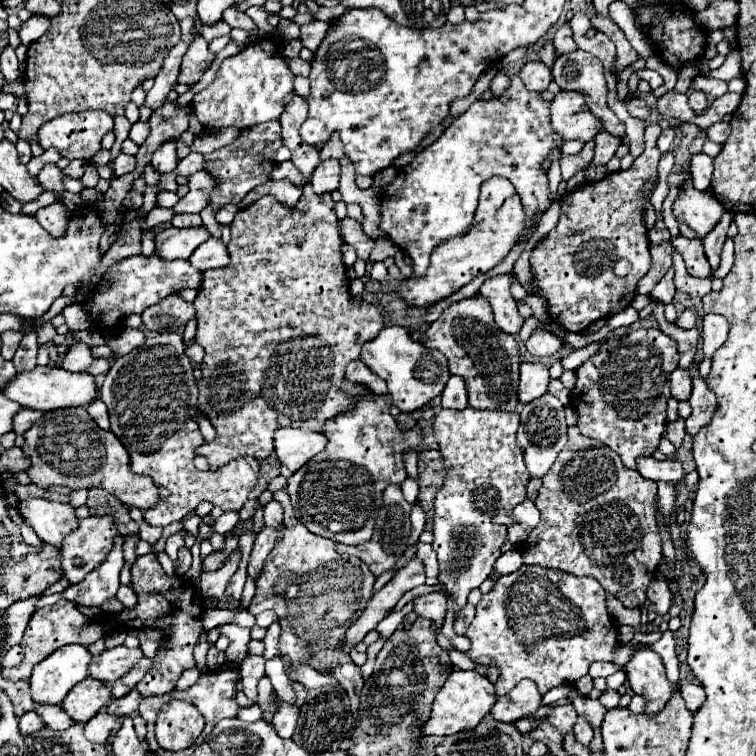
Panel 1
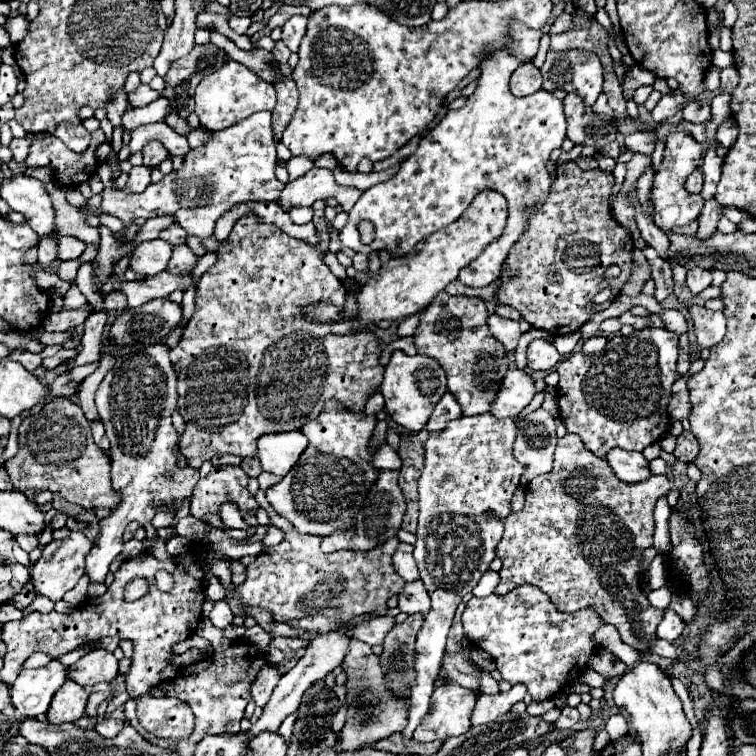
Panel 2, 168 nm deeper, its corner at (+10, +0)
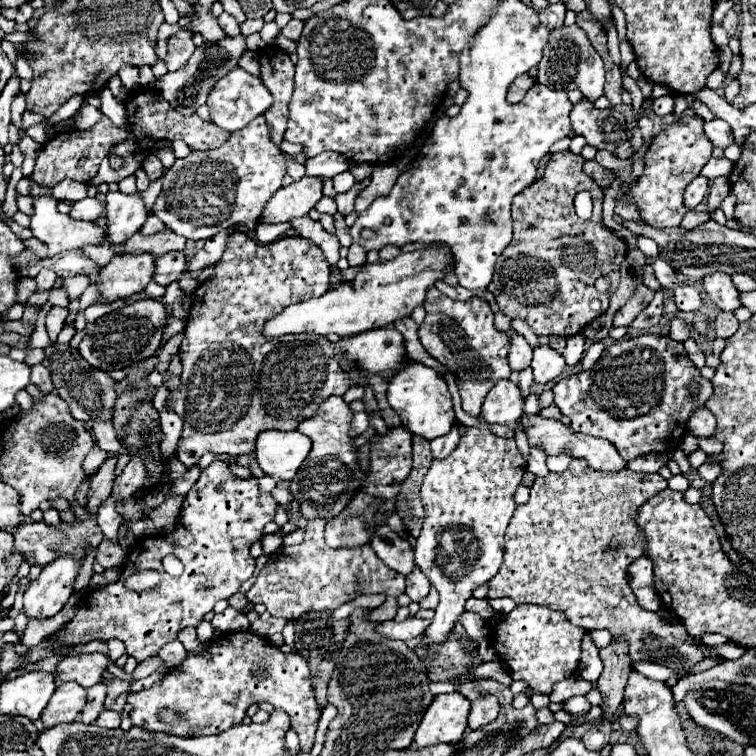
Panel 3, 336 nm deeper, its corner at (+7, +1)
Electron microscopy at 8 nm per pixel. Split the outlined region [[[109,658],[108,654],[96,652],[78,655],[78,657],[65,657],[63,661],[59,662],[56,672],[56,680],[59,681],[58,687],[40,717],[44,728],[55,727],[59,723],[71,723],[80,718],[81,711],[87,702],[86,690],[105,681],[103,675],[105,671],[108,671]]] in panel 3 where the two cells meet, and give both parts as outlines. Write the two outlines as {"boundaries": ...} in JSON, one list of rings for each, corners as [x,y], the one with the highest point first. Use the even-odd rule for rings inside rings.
{"boundaries":[[[[96,652],[78,657],[65,657],[59,662],[56,680],[59,682],[73,681],[84,689],[104,682],[103,675],[108,671],[108,654]]],[[[73,681],[59,682],[49,704],[41,713],[44,728],[78,720],[86,702],[87,691],[81,685]]]]}

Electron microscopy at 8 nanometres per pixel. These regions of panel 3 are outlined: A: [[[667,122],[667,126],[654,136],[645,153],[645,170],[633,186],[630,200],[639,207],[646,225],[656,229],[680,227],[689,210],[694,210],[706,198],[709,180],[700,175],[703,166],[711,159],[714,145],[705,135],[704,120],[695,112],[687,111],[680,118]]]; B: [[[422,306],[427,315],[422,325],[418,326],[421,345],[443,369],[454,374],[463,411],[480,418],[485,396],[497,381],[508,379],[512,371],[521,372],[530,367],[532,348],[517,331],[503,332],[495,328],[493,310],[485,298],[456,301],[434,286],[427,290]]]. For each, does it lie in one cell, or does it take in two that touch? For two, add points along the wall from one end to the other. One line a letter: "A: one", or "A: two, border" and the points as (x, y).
A: two, border (699, 174), (686, 186), (683, 192), (684, 204), (690, 209)
B: two, border (506, 332), (509, 344), (506, 359), (512, 370)

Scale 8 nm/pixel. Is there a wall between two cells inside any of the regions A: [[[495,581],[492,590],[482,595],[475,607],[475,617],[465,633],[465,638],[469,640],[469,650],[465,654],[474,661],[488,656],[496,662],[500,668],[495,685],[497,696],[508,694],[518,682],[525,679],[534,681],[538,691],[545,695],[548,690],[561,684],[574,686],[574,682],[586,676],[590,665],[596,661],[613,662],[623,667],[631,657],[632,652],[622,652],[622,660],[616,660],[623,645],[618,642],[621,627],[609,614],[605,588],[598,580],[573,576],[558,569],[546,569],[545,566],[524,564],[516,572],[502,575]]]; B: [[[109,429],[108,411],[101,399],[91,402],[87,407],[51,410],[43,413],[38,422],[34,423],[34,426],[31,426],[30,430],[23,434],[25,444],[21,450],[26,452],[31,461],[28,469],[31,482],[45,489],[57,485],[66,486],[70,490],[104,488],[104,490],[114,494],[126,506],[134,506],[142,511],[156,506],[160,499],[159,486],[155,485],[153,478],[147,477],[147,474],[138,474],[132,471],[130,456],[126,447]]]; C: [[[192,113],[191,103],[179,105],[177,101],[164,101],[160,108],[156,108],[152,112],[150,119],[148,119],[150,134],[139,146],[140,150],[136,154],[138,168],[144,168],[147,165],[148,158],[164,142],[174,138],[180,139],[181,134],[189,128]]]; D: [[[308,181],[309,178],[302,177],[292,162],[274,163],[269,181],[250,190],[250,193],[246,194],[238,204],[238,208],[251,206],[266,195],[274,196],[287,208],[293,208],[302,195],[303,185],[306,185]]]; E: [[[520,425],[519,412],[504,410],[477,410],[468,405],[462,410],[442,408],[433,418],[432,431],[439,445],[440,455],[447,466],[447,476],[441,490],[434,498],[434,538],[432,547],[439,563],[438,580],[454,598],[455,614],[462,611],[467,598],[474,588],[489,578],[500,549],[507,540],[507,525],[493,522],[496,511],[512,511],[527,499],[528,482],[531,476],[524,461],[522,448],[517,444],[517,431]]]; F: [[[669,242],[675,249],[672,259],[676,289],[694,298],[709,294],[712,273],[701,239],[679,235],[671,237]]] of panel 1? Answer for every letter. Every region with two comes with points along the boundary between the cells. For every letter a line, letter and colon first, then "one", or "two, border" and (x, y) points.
A: one
B: two, border (87, 407), (86, 411), (93, 421), (99, 427), (108, 429)
C: one
D: two, border (270, 179), (286, 177), (302, 185)
E: one
F: two, border (675, 251), (683, 259), (685, 268), (689, 273), (696, 277), (707, 277), (709, 279)

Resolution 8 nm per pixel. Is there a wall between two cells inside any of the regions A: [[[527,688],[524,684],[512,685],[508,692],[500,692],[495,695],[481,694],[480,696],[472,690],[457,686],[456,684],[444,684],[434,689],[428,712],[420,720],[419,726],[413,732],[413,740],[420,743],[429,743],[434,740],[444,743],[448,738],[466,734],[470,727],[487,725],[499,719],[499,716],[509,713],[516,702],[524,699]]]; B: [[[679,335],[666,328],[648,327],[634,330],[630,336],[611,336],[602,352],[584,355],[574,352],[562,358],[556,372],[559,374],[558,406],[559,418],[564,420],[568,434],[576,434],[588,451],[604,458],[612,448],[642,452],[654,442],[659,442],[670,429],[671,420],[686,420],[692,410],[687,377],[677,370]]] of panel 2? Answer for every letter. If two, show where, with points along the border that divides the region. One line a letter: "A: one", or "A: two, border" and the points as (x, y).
A: two, border (478, 695), (469, 717), (471, 726)
B: two, border (680, 376), (672, 385), (672, 392), (667, 406), (671, 419)

